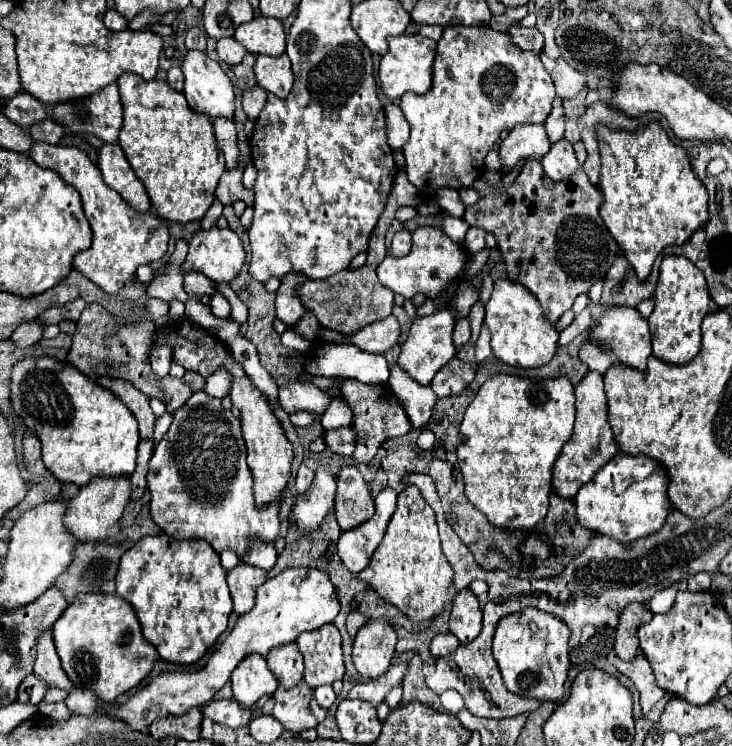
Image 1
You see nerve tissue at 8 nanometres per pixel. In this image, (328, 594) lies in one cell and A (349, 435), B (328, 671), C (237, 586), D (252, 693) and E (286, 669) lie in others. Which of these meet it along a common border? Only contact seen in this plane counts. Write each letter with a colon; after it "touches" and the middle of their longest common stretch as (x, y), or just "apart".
A: apart
B: touches (311, 630)
C: touches (254, 598)
D: touches (242, 660)
E: touches (279, 645)

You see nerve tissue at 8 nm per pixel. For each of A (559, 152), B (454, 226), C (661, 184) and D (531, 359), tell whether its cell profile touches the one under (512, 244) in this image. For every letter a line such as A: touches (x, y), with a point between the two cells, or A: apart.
A: touches (555, 179)
B: touches (465, 221)
C: touches (603, 220)
D: touches (536, 300)

